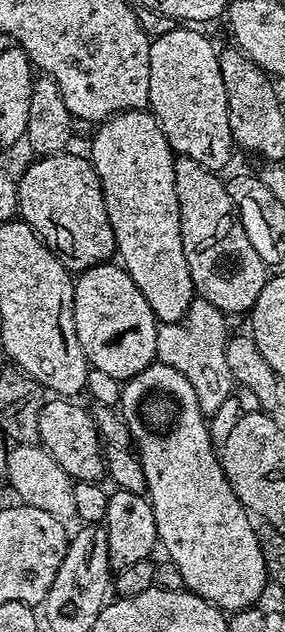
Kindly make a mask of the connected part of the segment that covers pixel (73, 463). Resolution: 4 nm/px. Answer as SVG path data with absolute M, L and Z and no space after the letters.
M51 398L44 403L41 410L39 444L59 463L61 470L68 472L72 481L99 482L105 476L105 445L100 439L92 413L75 403L79 402L72 402L67 398Z

